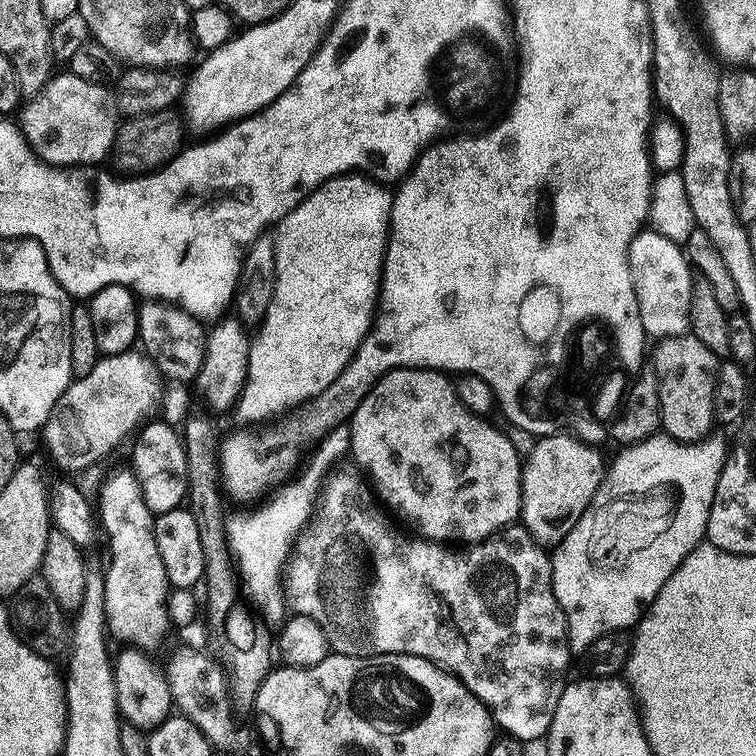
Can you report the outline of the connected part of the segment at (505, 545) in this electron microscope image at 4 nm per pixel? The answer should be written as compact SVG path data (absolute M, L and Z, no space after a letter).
M338 472L329 475L322 490L322 499L317 503L308 525L296 537L294 551L288 558L283 581L291 611L314 618L322 626L322 630L326 630L328 647L337 656L389 656L393 652L434 661L441 668L447 668L453 676L457 676L470 690L470 694L474 694L484 703L492 714L495 727L504 731L501 733L513 740L543 741L550 730L554 710L558 710L558 698L562 698L566 683L564 671L568 668L568 656L570 657L566 614L562 614L562 606L558 606L558 598L552 589L552 562L549 553L523 526L509 526L488 540L471 545L467 550L433 544L430 540L413 538L411 535L403 536L395 528L397 525L390 519L389 513L374 499L371 487L359 475L356 477L348 472Z

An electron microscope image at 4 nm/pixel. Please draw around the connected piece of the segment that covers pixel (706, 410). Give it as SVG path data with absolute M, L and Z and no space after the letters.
M691 334L665 337L651 353L650 366L658 378L660 426L667 435L683 444L694 444L713 435L716 418L716 384L720 381L721 361Z

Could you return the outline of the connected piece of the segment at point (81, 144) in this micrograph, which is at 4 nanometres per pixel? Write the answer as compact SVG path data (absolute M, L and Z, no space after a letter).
M69 70L63 72L53 75L48 85L19 109L20 130L30 147L57 168L99 165L113 155L116 146L118 119L113 93L111 96L103 83L76 77Z

